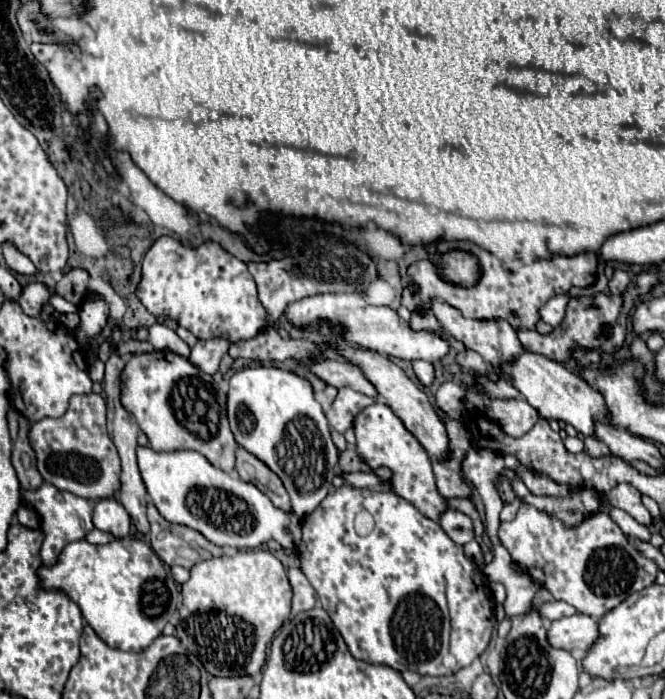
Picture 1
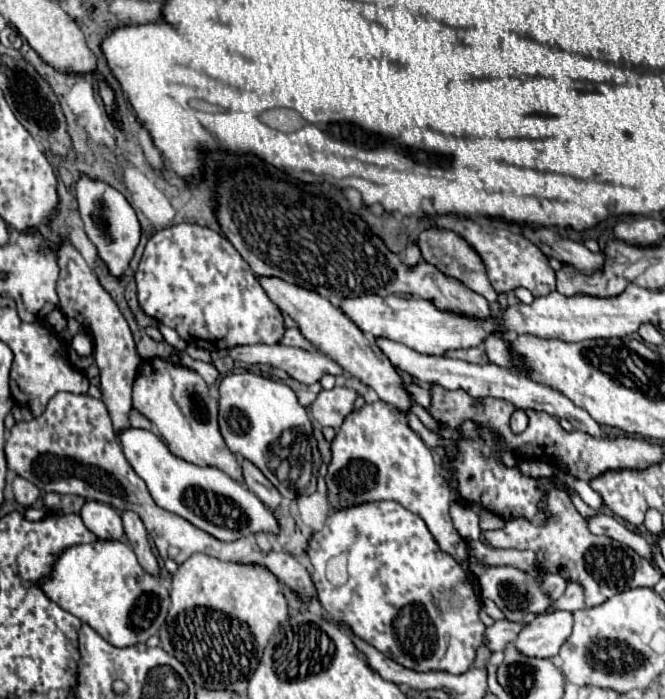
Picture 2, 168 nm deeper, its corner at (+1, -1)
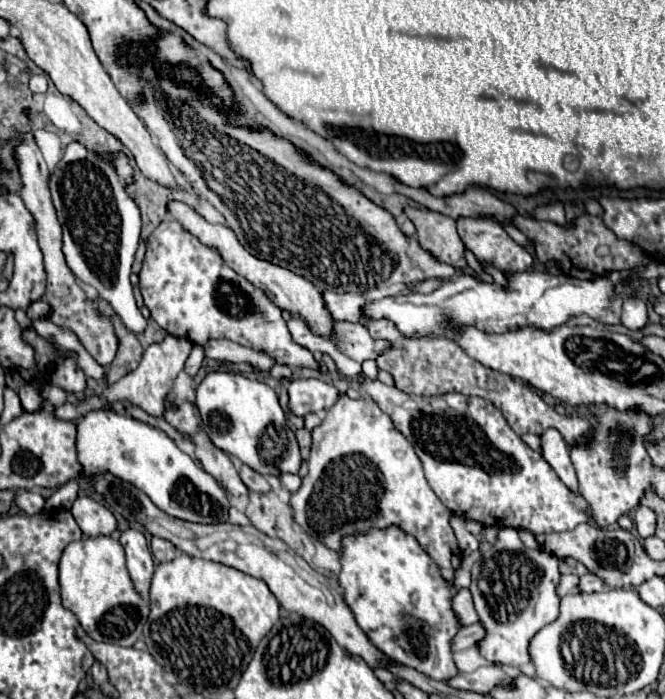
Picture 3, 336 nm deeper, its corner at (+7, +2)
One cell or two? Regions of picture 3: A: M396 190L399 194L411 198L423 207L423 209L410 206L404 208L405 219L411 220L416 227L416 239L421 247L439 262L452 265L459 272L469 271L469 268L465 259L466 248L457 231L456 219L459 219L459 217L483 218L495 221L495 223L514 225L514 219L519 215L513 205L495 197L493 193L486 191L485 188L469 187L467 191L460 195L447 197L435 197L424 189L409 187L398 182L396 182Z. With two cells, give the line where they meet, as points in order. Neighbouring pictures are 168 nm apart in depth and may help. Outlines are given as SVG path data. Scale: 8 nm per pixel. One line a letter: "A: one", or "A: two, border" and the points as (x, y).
A: two, border (423, 208), (435, 210), (455, 219)

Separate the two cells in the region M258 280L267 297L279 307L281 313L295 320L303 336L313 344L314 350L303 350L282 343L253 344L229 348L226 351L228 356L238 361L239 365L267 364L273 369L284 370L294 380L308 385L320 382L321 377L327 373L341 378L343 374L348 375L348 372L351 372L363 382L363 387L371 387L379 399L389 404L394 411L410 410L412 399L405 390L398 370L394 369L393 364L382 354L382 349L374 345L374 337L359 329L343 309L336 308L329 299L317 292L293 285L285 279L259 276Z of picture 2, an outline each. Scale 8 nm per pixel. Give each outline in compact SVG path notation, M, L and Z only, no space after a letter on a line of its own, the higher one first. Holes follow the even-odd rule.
M259 276L258 280L271 302L279 307L282 314L287 314L295 320L301 333L313 344L314 349L339 364L345 374L348 375L348 372L351 372L353 376L357 376L363 382L363 387L371 387L379 399L389 404L394 411L410 410L412 399L405 390L402 378L397 373L398 370L394 369L393 364L389 362L385 354L382 354L382 349L374 345L374 337L359 329L355 322L343 312L343 309L336 308L329 299L317 292L293 285L285 279Z
M253 344L253 345L239 345L233 348L229 348L226 351L234 361L238 361L239 365L253 365L253 364L267 364L267 366L273 369L284 370L294 380L298 380L303 384L315 384L320 382L321 377L324 374L333 374L333 376L341 378L345 371L341 369L339 364L336 364L334 360L327 357L322 352L318 352L317 349L312 351L303 350L301 348L294 348L291 346L285 346L284 344Z

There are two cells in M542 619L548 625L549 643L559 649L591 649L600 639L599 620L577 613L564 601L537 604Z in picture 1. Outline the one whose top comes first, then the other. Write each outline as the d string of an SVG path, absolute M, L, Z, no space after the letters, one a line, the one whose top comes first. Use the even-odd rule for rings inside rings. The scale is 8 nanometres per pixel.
M554 600L549 603L544 603L543 605L537 604L538 611L542 619L545 619L546 624L552 621L557 621L558 619L563 619L563 617L569 617L577 613L576 608L565 603L564 601Z
M576 613L548 624L549 643L559 649L591 649L600 639L599 620Z

